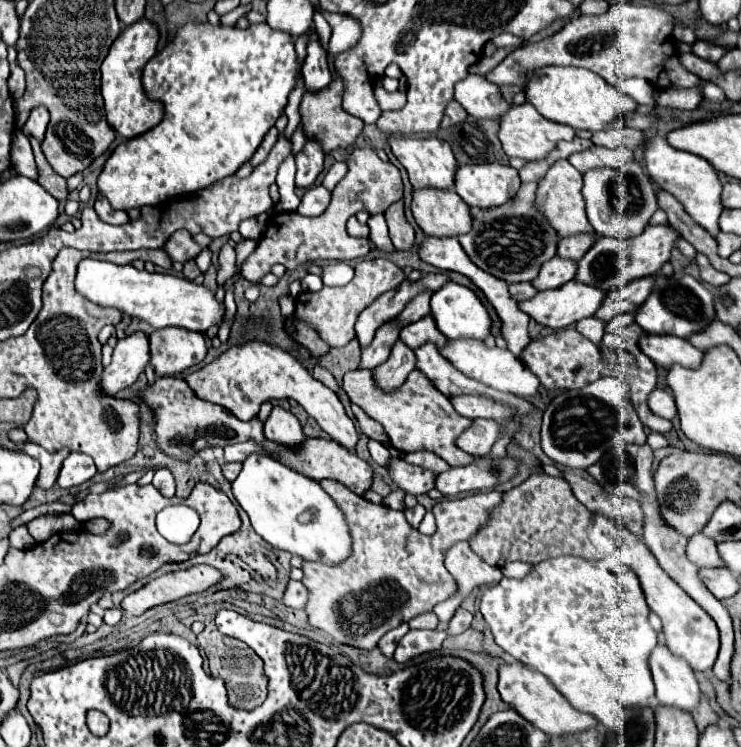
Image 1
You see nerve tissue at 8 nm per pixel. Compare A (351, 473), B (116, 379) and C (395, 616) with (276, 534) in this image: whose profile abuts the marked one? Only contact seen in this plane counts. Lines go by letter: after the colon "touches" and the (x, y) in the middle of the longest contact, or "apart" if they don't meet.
A: touches (298, 471)
B: apart
C: touches (347, 523)

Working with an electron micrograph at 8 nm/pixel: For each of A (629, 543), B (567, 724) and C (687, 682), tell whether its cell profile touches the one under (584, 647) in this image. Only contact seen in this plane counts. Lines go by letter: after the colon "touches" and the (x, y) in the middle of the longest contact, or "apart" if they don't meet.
A: touches (634, 574)
B: touches (555, 688)
C: touches (651, 675)

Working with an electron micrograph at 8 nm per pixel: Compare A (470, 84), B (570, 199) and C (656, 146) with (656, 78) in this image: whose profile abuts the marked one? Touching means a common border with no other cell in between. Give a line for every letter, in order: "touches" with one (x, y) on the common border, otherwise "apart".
A: touches (490, 81)
B: apart
C: apart

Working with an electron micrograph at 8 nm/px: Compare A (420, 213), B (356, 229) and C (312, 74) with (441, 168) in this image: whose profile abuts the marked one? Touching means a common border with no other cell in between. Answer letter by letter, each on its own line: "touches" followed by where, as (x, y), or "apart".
A: touches (434, 187)
B: apart
C: apart

